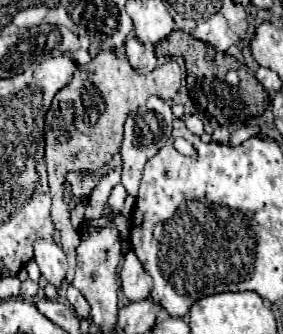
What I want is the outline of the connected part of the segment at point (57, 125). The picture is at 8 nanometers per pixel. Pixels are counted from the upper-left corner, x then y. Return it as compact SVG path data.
M112 51L98 53L90 63L80 65L68 83L68 87L60 89L48 109L44 139L46 139L46 171L52 193L52 219L60 229L60 247L68 261L66 281L71 283L76 269L76 243L78 233L70 225L70 207L64 201L64 175L68 171L78 169L100 169L120 151L122 145L122 127L128 113L148 101L148 97L172 99L180 89L180 65L170 59L162 67L156 67L148 75L134 71L128 59L118 57Z

